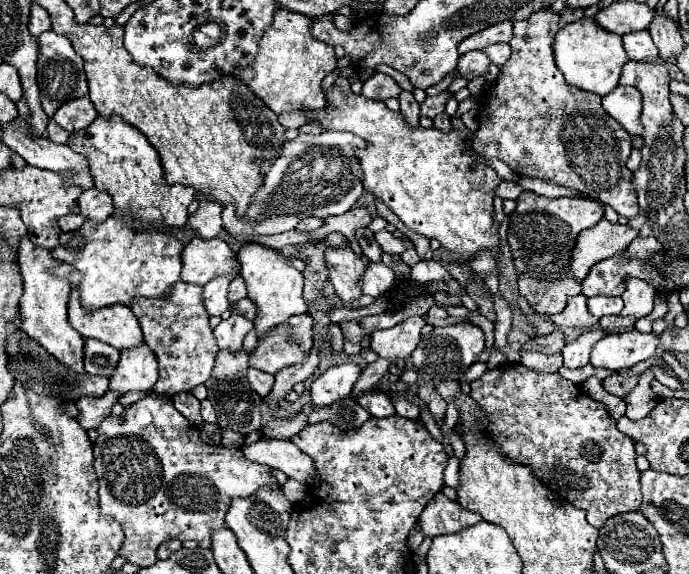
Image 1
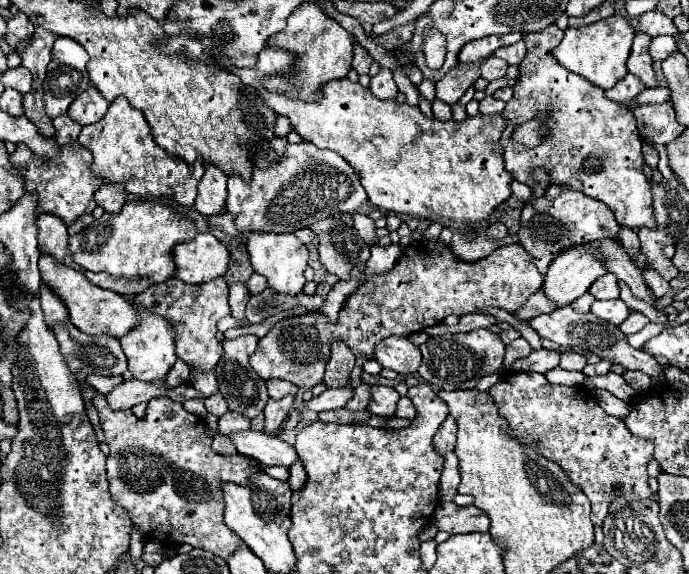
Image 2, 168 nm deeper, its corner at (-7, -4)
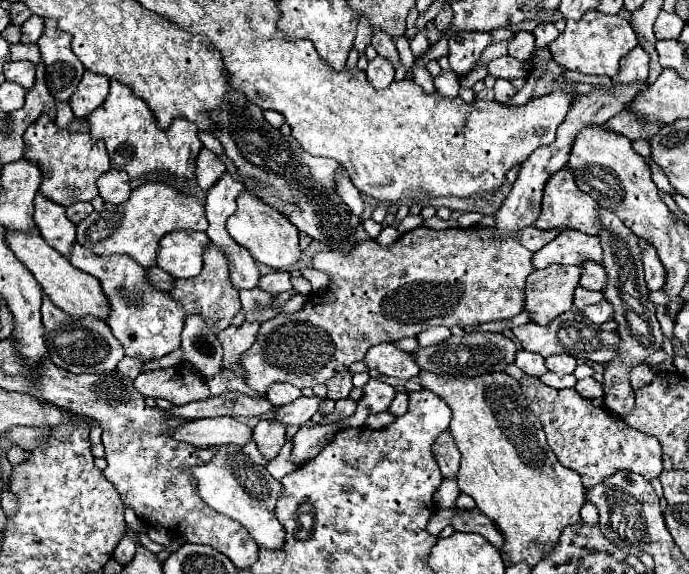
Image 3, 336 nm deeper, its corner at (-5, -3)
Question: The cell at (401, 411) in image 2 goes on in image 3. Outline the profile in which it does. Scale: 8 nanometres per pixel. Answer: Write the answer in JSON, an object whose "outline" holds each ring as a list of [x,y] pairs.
{"outline":[[[397,392],[393,402],[389,404],[389,414],[393,416],[403,416],[407,412],[407,392]]]}

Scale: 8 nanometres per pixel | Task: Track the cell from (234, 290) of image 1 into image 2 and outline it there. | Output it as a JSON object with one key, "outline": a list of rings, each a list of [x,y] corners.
{"outline":[[[253,273],[253,275],[251,275],[251,279],[247,281],[249,295],[257,295],[257,293],[261,293],[265,287],[267,287],[267,279],[263,279],[263,277],[261,277],[261,275],[257,275],[257,273]]]}

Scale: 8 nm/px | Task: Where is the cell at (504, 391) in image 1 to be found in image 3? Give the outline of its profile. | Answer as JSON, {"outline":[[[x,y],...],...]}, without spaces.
{"outline":[[[539,378],[521,380],[523,394],[527,396],[531,410],[541,418],[547,442],[555,456],[567,466],[579,472],[583,486],[591,488],[603,478],[615,474],[615,470],[631,470],[643,474],[647,480],[659,478],[663,472],[661,444],[653,436],[645,436],[635,428],[629,428],[619,418],[609,416],[603,408],[593,406],[591,400],[577,394],[575,388],[555,390],[545,386]]]}

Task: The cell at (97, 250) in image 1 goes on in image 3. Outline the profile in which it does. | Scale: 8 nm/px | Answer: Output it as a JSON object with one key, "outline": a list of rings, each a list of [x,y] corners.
{"outline":[[[147,182],[131,192],[131,198],[123,204],[105,204],[103,210],[93,210],[85,220],[77,224],[77,242],[81,246],[91,248],[99,256],[109,254],[129,254],[133,260],[137,260],[141,266],[155,266],[157,258],[157,246],[161,236],[165,236],[171,230],[207,230],[207,218],[205,218],[205,206],[199,202],[197,196],[179,192],[163,182]]]}

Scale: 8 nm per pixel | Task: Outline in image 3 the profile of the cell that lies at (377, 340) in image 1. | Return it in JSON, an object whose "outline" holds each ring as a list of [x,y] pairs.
{"outline":[[[377,344],[369,348],[363,360],[369,368],[379,370],[379,374],[383,376],[409,380],[419,374],[419,366],[413,360],[413,356],[409,352],[395,348],[393,344]]]}

